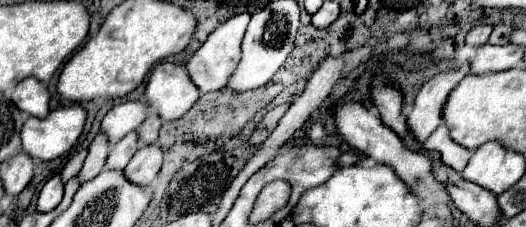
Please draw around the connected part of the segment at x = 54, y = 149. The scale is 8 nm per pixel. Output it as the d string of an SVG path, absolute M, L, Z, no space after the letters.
M59 107L45 119L29 117L21 129L23 151L35 161L53 161L65 155L79 139L85 125L85 109Z

